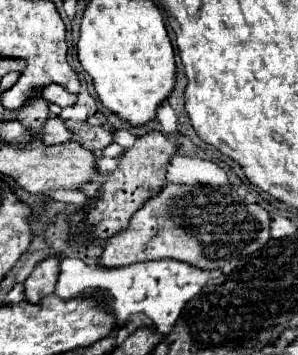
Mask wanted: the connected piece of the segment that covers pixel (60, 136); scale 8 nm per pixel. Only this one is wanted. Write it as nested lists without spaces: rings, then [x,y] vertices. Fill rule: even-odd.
[[[54,117],[44,123],[44,129],[42,129],[44,145],[58,145],[58,143],[66,143],[70,139],[74,139],[74,133],[70,133],[70,129],[66,129],[62,119]]]

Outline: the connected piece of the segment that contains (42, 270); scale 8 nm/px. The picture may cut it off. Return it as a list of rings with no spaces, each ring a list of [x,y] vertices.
[[[58,259],[42,261],[32,271],[32,275],[24,281],[24,295],[26,295],[26,299],[30,303],[36,303],[36,301],[48,297],[50,293],[54,293],[56,277],[58,277]]]

